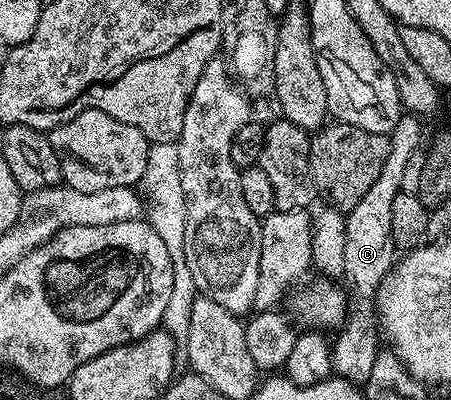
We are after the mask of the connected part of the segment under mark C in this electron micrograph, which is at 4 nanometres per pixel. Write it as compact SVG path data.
M403 113L402 118L396 120L396 128L392 128L388 136L390 139L388 160L384 160L384 168L380 168L380 176L376 176L372 188L368 188L367 194L360 199L360 204L356 204L356 208L345 211L344 214L346 227L344 228L344 268L341 277L346 278L345 285L353 301L349 303L346 321L333 335L335 338L332 338L330 348L330 369L337 377L355 384L366 383L380 349L380 327L374 297L380 284L390 275L390 269L396 261L396 247L390 235L392 200L396 200L396 196L402 193L404 167L408 165L408 160L412 160L419 153L418 145L422 142L421 125L423 126L423 123L417 114Z

